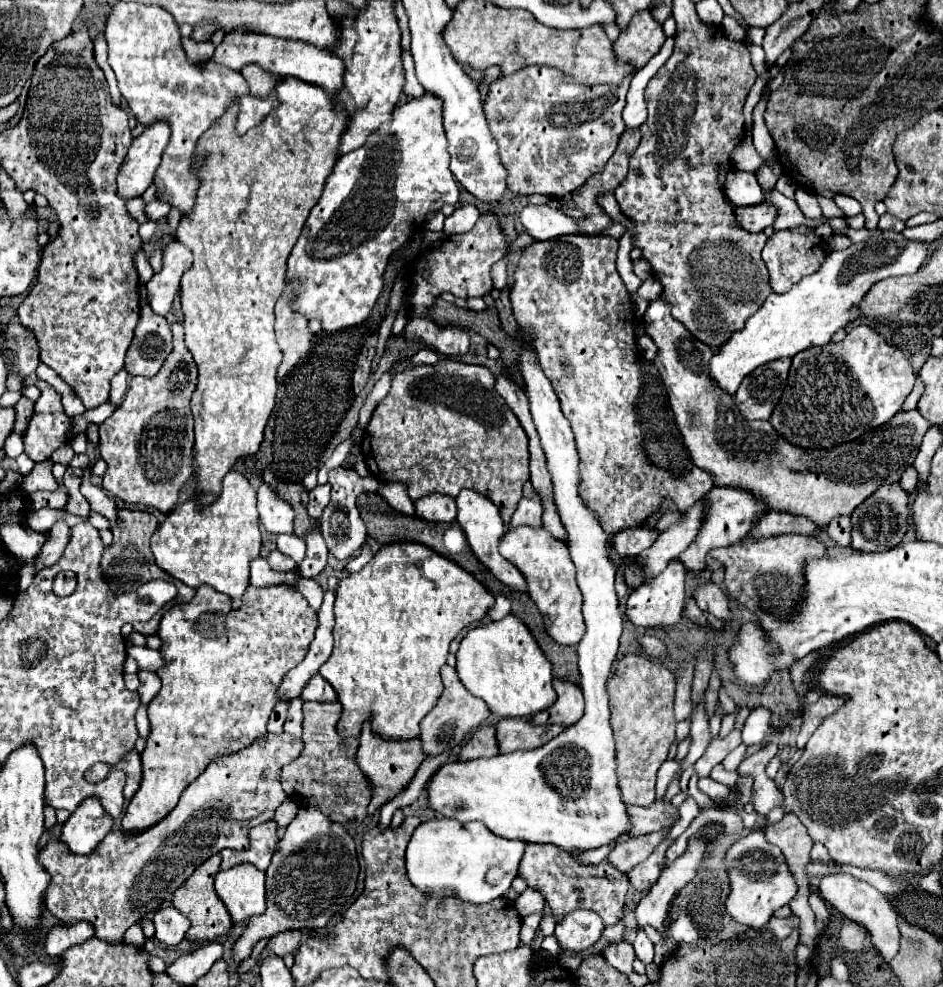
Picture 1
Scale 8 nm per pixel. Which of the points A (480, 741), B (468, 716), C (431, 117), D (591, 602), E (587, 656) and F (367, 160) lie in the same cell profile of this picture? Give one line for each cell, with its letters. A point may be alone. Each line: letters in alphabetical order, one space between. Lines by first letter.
A
B
C F
D E

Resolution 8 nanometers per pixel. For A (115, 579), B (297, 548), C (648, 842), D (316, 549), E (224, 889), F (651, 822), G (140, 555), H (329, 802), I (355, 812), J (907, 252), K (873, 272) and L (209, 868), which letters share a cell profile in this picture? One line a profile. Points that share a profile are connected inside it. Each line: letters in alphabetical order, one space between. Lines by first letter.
A G
B
C
D
E
F
H I
J K
L

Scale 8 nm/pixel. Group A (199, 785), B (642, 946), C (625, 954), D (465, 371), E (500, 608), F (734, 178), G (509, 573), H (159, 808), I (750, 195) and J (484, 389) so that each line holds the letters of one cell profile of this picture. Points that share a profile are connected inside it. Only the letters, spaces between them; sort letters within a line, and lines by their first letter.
A
B
C
D J
E
F I
G
H

